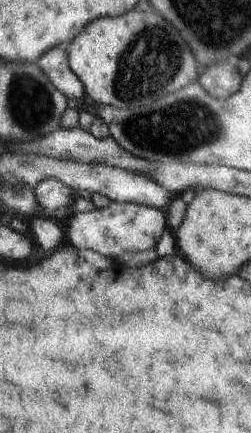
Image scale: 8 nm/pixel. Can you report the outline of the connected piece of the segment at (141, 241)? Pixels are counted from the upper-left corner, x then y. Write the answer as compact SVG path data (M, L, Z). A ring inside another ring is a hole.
M110 202L105 208L74 214L66 223L72 247L77 251L92 249L108 259L116 258L124 251L155 249L162 233L168 229L164 211L128 202Z

